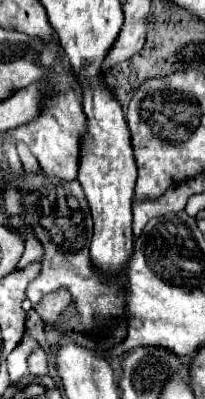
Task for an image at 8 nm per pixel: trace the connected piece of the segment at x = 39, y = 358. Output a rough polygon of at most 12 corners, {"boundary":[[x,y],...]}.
{"boundary":[[37,347],[27,361],[31,375],[47,375],[47,353]]}

